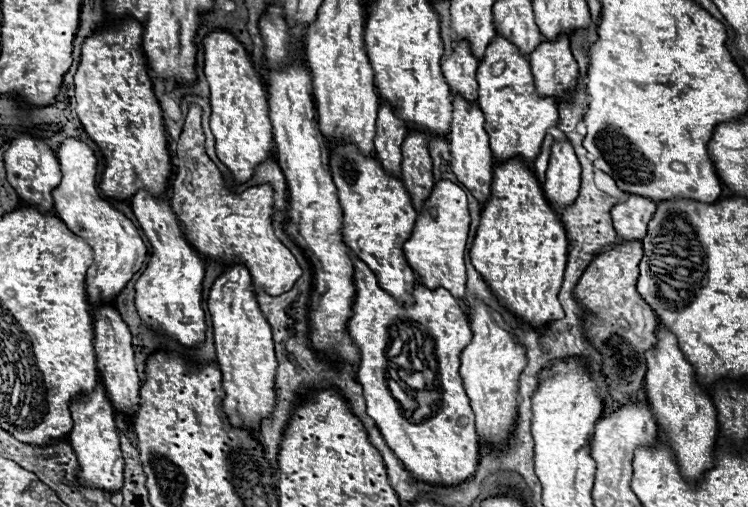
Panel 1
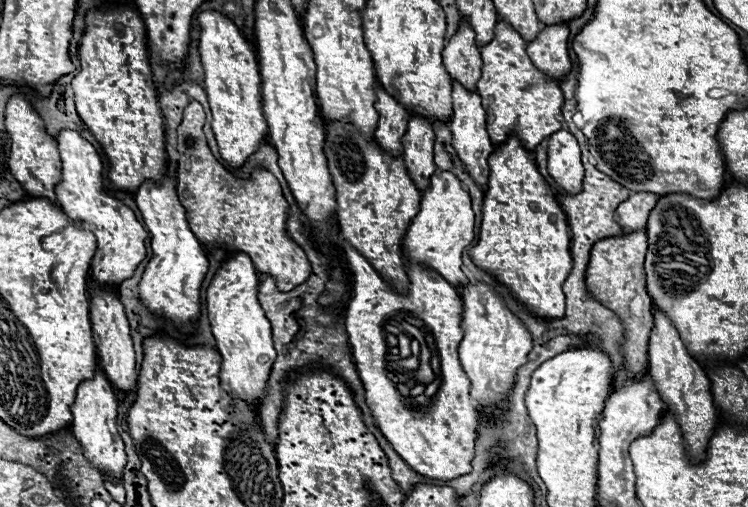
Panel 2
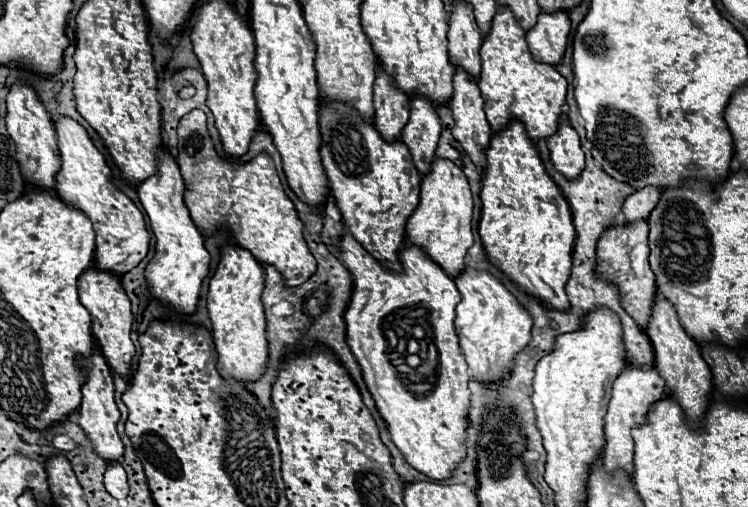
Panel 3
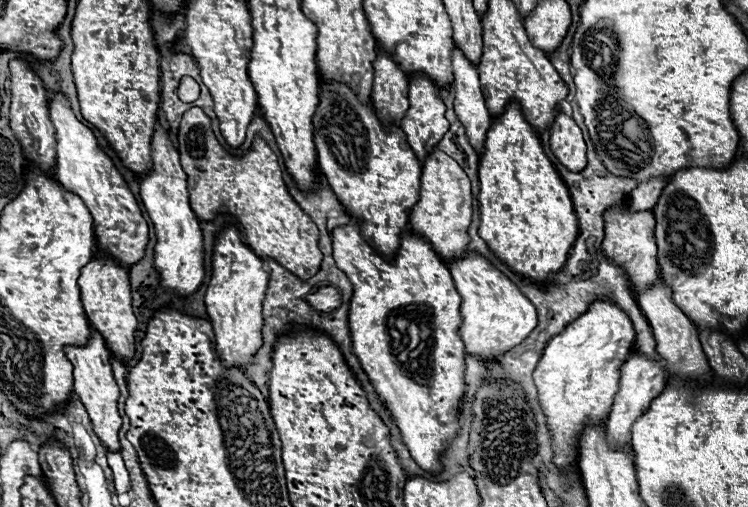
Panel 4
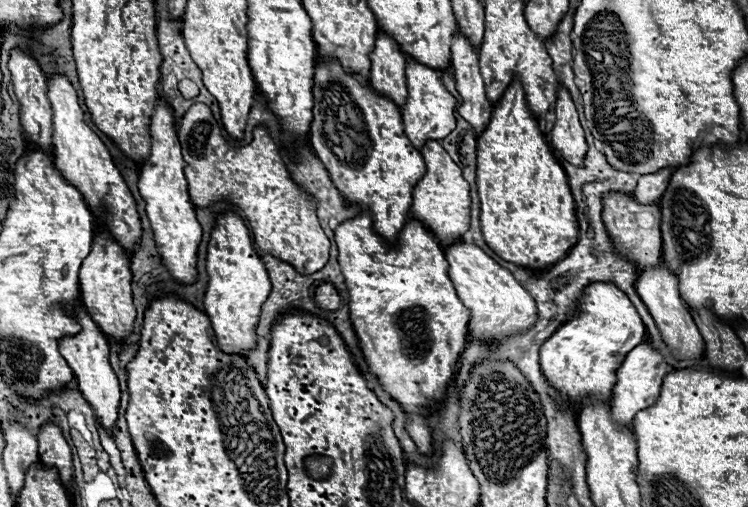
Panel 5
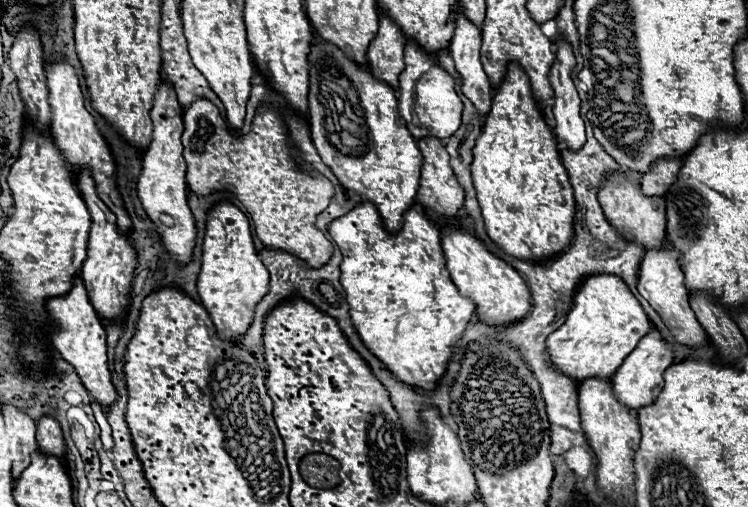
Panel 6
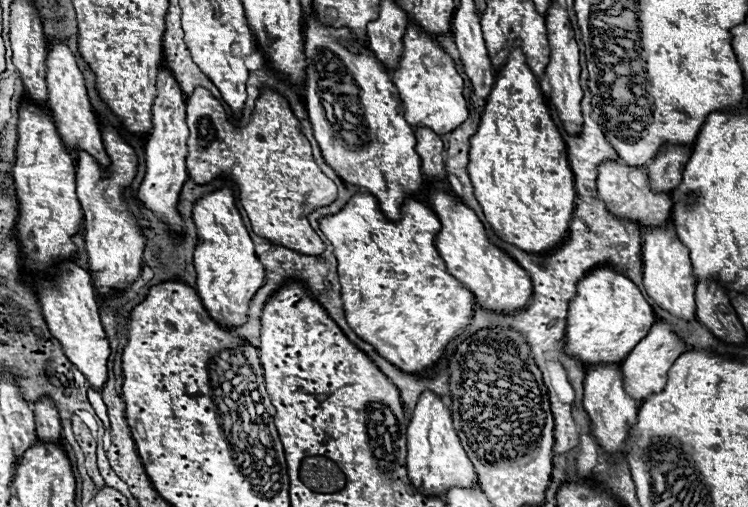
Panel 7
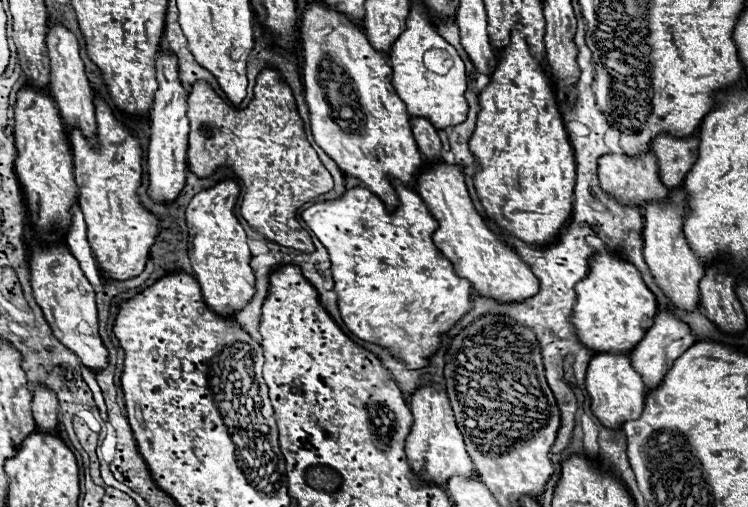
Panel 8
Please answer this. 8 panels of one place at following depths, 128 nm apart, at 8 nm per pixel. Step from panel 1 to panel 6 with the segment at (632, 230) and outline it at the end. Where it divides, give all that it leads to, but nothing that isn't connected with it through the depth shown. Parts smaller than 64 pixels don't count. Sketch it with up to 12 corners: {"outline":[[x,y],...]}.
{"outline":[[680,158],[654,162],[640,184],[646,196],[664,196]]}

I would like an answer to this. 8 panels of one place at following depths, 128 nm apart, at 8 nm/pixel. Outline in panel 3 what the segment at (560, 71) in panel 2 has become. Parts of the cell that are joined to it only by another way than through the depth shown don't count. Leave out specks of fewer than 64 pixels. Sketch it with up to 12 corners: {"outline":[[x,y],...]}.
{"outline":[[568,12],[540,14],[526,32],[534,60],[558,66]]}

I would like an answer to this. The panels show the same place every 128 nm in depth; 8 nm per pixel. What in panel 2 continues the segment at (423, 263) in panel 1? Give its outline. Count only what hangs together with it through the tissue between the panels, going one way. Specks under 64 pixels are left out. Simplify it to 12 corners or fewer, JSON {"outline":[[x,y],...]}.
{"outline":[[452,172],[422,194],[406,256],[464,286],[470,194]]}

